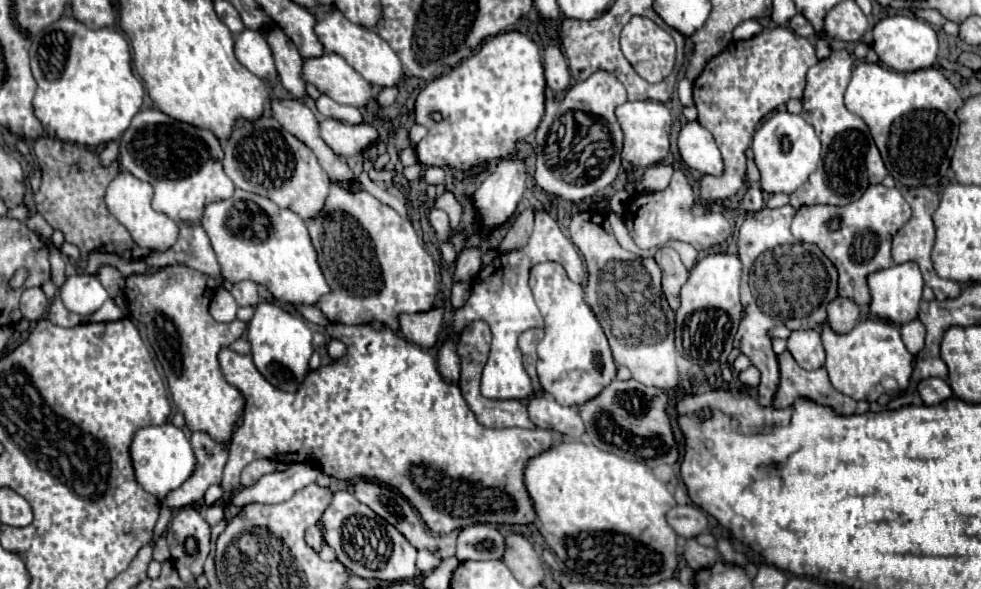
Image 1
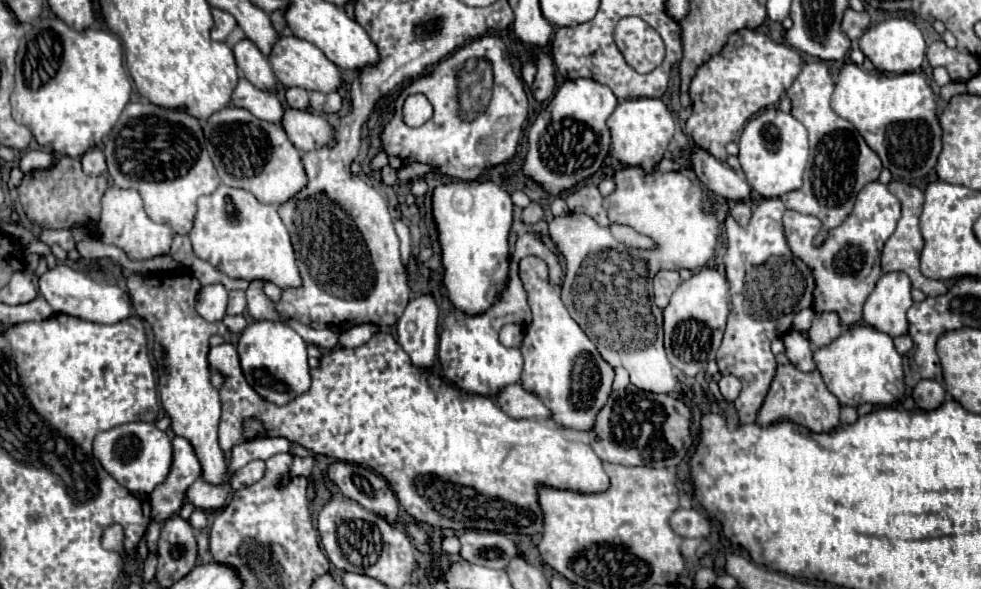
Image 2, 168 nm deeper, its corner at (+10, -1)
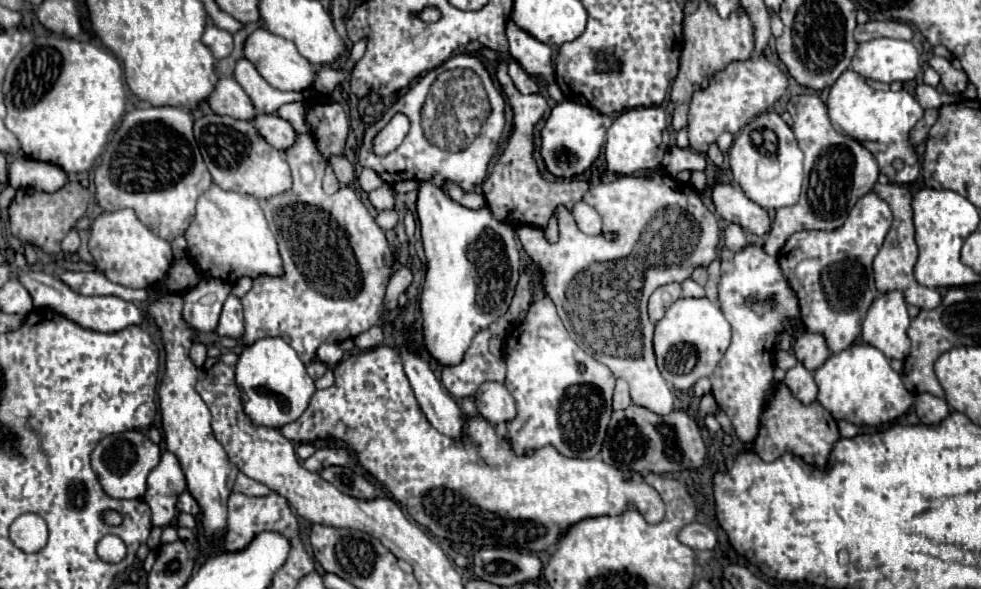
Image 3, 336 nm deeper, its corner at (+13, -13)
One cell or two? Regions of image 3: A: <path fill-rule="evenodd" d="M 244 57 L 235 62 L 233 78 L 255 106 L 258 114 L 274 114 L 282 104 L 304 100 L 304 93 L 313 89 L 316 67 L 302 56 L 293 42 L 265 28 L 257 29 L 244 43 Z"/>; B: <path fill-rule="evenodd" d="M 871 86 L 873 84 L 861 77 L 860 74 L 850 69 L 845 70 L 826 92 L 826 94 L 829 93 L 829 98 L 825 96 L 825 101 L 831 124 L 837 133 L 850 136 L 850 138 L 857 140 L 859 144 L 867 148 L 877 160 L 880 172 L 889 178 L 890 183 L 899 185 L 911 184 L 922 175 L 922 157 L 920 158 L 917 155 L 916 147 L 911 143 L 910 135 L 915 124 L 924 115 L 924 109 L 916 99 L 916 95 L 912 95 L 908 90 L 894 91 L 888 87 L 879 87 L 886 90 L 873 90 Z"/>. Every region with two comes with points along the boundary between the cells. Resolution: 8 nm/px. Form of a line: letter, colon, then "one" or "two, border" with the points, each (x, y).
A: two, border (243, 57), (249, 60), (269, 84), (282, 91), (300, 91), (303, 93)
B: one

